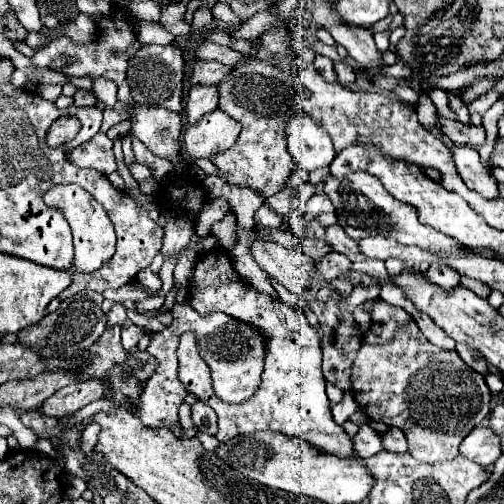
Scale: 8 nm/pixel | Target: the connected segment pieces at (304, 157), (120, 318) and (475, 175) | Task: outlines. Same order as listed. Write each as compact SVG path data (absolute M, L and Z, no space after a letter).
M295 116L287 124L287 146L295 162L307 172L329 166L335 158L329 136L309 120L309 116Z
M113 304L111 312L107 314L107 326L115 326L115 324L123 324L127 320L127 308L123 304Z
M451 144L449 150L451 150L451 154L453 154L453 162L455 162L455 168L457 168L461 180L463 180L471 190L481 192L481 196L487 198L487 200L499 196L499 192L497 192L497 182L495 182L495 178L481 166L479 154L477 154L475 148L465 146L465 144Z

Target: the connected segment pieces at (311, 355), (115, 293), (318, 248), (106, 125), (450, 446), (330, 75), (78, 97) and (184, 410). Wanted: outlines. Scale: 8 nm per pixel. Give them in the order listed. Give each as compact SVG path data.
M219 252L205 254L203 262L195 264L189 294L191 294L189 304L199 314L225 312L229 316L245 320L247 324L253 324L255 328L261 328L261 332L269 332L269 356L265 358L265 370L261 374L259 392L255 392L249 400L241 404L229 404L215 396L211 384L211 372L205 360L199 356L195 336L185 334L181 338L177 350L179 382L185 386L189 394L197 396L197 400L209 404L217 412L219 442L225 442L237 434L273 430L287 436L299 436L307 440L311 446L319 448L321 452L333 454L341 460L363 462L363 458L357 456L353 448L353 440L345 434L345 430L339 424L335 424L331 416L331 406L325 394L325 378L321 374L319 334L295 308L279 300L271 300L267 294L261 294L253 286L247 286L233 270L229 256L223 252L221 256Z
M137 280L127 282L127 284L119 286L117 290L105 290L103 292L103 296L111 302L125 302L125 300L137 302L137 300L145 300L145 298L151 298L151 296L157 296L157 294L159 294L159 290L151 290L143 284L139 284Z
M303 236L303 238L301 238L301 244L299 244L299 250L301 250L305 256L317 260L317 258L325 256L325 254L331 250L331 246L329 246L327 242L321 242L321 240L313 240L313 238Z
M105 107L100 132L106 133L113 126L113 122L119 122L119 120L130 120L130 117L127 114L119 114L115 110Z
M383 300L373 306L371 326L355 356L351 394L369 420L401 428L413 456L423 462L455 458L461 440L491 412L485 376L465 366L457 352L431 344L403 308Z
M315 56L315 70L327 80L327 82L337 82L337 74L333 68L333 60L325 58L325 56Z
M77 90L73 96L73 104L75 106L97 106L99 98L87 90Z
M185 402L179 407L179 420L184 429L197 428L191 419L191 407Z

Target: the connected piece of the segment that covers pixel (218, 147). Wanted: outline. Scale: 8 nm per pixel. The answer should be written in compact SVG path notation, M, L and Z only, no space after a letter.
M221 110L211 112L201 118L201 124L189 128L183 136L183 150L191 160L207 158L211 160L217 154L227 152L241 132L241 124L225 116Z

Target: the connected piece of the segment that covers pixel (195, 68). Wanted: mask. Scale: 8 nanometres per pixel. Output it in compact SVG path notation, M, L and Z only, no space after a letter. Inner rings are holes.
M195 60L191 64L191 76L189 82L193 86L197 84L217 84L217 80L221 80L223 76L227 76L231 72L229 66L223 66L221 62L209 62L209 60Z

